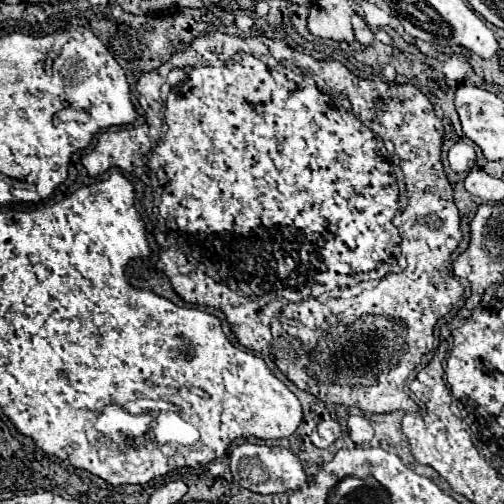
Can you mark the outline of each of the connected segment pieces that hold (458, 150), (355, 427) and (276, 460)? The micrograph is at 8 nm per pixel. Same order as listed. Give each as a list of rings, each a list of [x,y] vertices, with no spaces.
[[[457,142],[449,150],[449,166],[455,172],[469,172],[475,168],[475,150],[465,142]]]
[[[351,414],[347,418],[347,428],[349,428],[349,436],[355,444],[365,444],[373,438],[373,426],[365,416]]]
[[[243,440],[241,444],[237,444],[231,450],[229,462],[233,464],[233,476],[239,482],[239,486],[247,488],[251,492],[259,492],[259,494],[291,492],[291,490],[301,488],[307,480],[299,458],[291,450],[279,448],[279,446],[265,446],[265,444],[255,444],[255,442]]]

